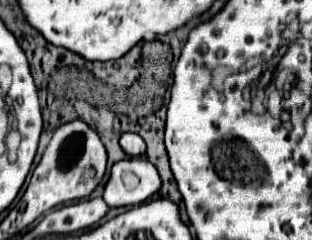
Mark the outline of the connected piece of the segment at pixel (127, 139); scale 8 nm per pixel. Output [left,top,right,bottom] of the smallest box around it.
[120,133,146,157]

